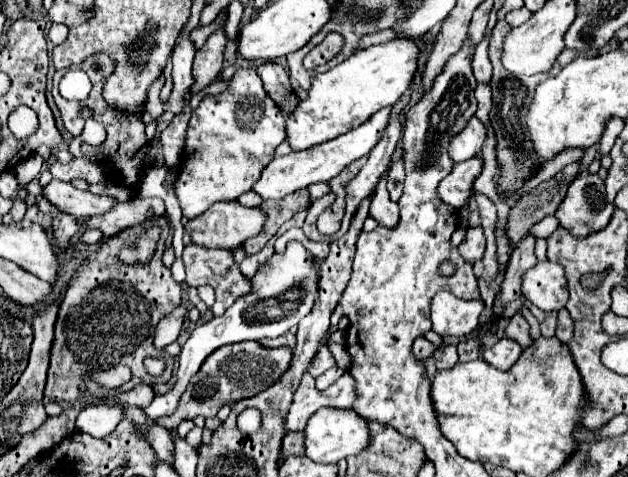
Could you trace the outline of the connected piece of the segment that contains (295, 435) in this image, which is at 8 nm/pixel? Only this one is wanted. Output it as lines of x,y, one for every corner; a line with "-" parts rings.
287,432
283,438
283,446
281,446
281,460
287,458
289,454
295,456
303,456
305,452
305,434
303,432

